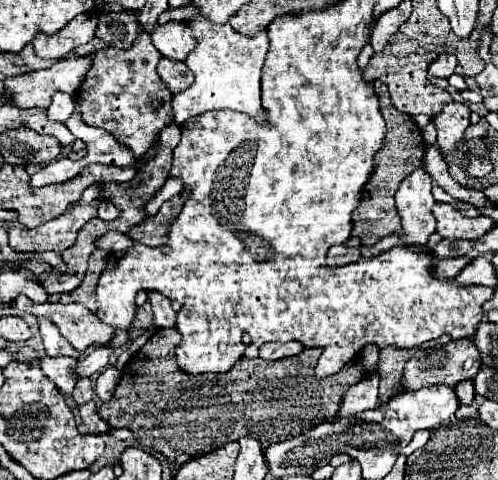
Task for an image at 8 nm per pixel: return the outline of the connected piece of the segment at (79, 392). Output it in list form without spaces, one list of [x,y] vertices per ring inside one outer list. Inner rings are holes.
[[[86,377],[86,379],[80,379],[76,383],[72,399],[76,405],[84,405],[92,399],[92,395],[94,395],[94,377]]]

